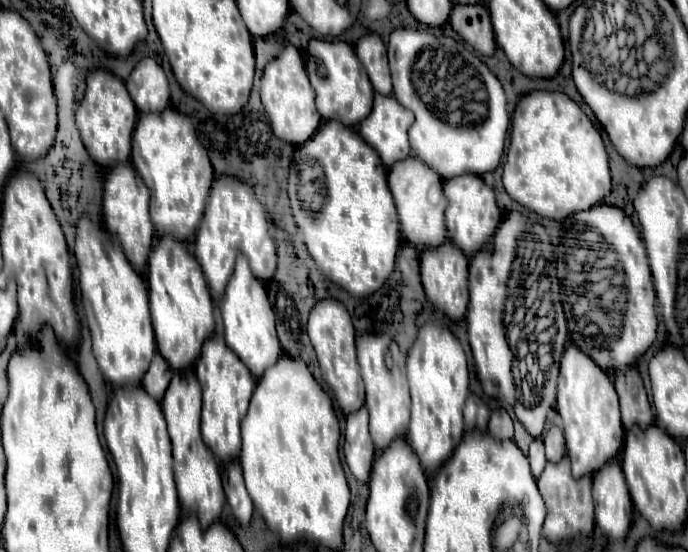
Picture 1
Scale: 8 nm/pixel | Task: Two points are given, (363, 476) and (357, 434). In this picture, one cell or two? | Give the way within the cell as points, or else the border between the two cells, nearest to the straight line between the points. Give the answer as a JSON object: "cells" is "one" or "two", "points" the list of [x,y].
{"cells":"one","points":[[358,455]]}

